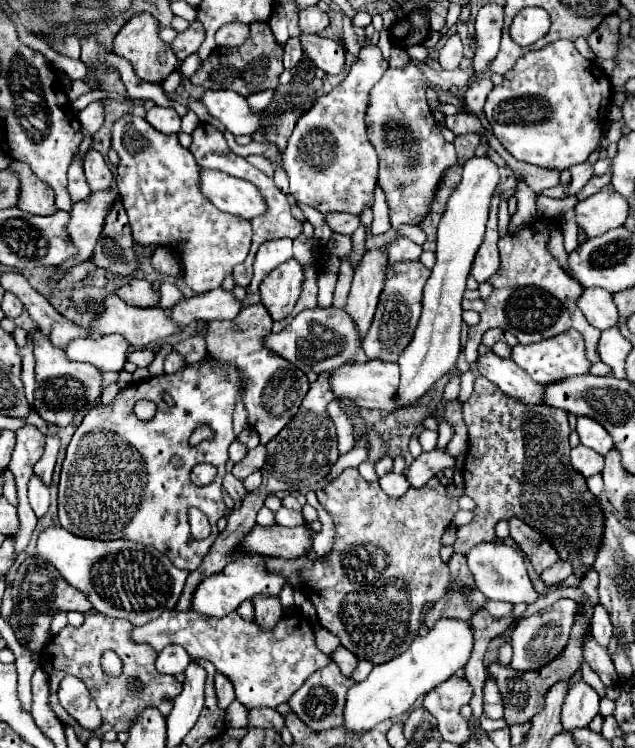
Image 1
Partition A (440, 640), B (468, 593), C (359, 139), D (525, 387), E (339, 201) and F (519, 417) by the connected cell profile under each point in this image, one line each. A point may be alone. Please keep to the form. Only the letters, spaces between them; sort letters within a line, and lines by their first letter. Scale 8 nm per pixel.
A
B
C E
D
F

